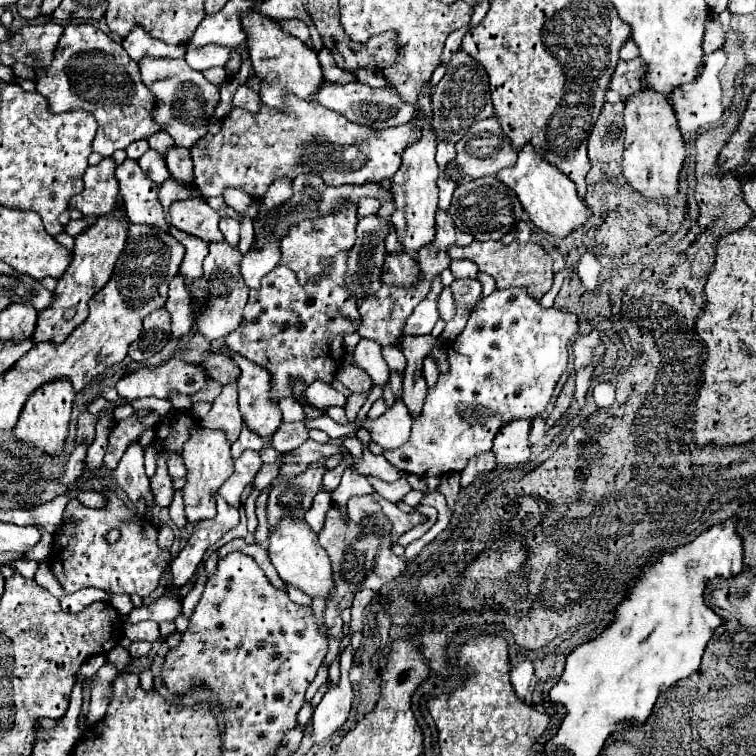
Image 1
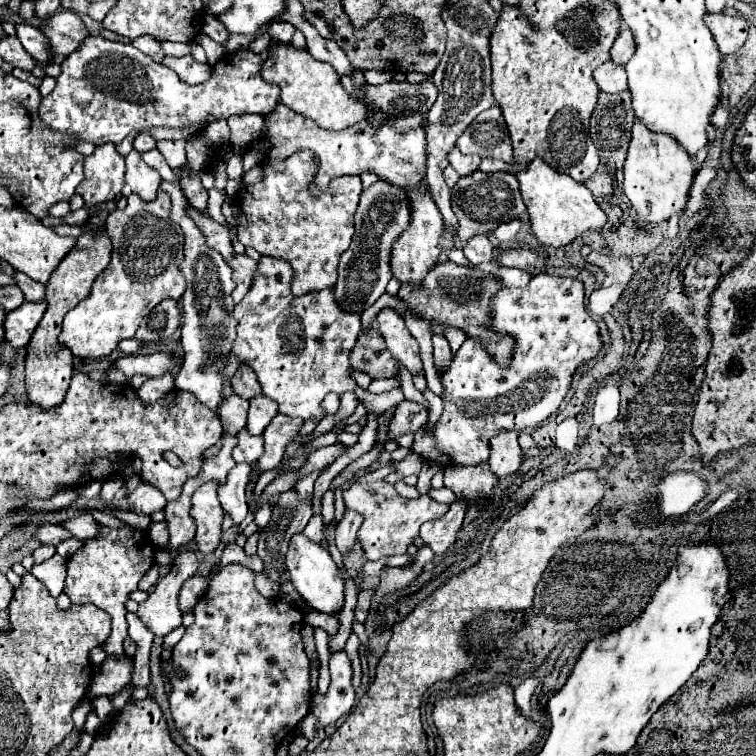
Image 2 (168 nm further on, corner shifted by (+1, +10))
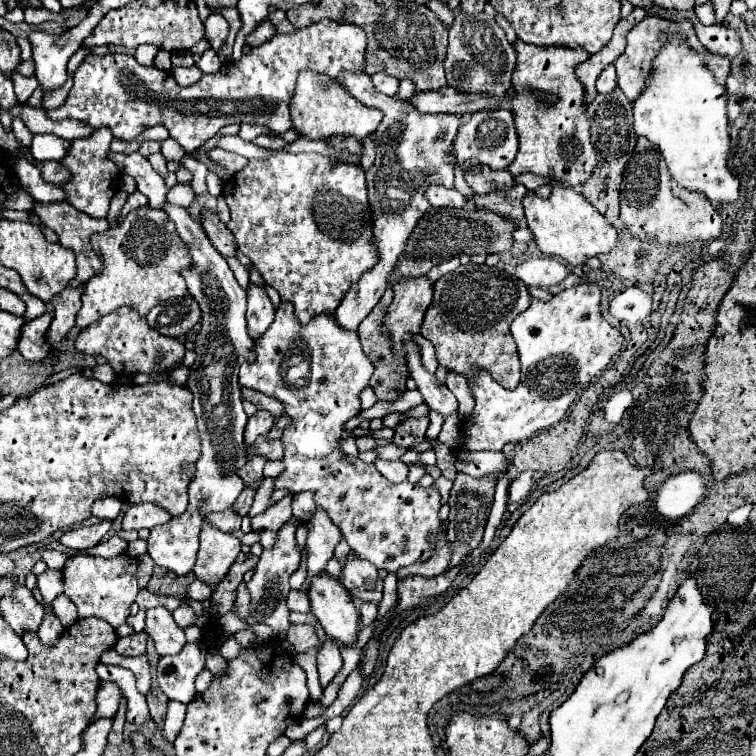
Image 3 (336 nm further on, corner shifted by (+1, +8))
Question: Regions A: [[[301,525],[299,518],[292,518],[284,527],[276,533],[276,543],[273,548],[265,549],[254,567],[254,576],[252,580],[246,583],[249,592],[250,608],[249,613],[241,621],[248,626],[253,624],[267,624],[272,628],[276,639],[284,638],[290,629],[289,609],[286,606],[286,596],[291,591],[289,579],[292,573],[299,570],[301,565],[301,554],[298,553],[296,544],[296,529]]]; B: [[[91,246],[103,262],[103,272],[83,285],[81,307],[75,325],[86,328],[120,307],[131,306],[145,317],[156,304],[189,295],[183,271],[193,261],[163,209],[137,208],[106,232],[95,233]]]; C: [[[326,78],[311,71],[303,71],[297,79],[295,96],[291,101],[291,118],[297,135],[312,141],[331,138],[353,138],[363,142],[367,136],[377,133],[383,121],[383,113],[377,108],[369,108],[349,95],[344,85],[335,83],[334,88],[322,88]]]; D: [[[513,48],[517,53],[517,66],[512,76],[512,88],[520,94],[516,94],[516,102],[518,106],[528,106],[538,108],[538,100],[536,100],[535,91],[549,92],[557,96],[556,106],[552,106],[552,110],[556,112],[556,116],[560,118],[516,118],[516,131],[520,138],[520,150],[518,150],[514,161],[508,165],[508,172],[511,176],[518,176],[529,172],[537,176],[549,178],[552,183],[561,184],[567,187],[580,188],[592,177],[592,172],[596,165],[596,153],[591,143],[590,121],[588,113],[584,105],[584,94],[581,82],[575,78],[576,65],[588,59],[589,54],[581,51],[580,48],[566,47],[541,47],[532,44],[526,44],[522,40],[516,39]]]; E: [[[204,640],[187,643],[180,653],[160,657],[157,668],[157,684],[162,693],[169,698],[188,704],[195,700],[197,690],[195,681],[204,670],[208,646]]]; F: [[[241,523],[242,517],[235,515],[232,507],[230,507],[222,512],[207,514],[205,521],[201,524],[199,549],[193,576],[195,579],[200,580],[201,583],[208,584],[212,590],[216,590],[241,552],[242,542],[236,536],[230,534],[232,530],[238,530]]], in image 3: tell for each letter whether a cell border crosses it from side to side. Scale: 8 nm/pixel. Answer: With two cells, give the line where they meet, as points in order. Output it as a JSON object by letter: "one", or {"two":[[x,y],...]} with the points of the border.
{"A":"one","B":"one","C":"one","D":"one","E":"one","F":{"two":[[204,521],[218,530],[229,533]]}}

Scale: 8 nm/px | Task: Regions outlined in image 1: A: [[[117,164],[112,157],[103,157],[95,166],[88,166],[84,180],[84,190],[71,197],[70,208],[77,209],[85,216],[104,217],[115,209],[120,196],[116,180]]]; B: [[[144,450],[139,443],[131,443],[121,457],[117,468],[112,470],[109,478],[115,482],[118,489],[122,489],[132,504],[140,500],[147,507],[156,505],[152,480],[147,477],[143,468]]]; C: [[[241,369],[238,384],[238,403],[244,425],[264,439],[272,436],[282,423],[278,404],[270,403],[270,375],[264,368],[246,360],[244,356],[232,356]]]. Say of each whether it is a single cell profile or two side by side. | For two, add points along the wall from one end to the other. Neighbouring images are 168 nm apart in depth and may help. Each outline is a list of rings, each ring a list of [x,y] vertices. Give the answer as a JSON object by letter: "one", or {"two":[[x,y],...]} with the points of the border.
{"A":"one","B":"one","C":"one"}

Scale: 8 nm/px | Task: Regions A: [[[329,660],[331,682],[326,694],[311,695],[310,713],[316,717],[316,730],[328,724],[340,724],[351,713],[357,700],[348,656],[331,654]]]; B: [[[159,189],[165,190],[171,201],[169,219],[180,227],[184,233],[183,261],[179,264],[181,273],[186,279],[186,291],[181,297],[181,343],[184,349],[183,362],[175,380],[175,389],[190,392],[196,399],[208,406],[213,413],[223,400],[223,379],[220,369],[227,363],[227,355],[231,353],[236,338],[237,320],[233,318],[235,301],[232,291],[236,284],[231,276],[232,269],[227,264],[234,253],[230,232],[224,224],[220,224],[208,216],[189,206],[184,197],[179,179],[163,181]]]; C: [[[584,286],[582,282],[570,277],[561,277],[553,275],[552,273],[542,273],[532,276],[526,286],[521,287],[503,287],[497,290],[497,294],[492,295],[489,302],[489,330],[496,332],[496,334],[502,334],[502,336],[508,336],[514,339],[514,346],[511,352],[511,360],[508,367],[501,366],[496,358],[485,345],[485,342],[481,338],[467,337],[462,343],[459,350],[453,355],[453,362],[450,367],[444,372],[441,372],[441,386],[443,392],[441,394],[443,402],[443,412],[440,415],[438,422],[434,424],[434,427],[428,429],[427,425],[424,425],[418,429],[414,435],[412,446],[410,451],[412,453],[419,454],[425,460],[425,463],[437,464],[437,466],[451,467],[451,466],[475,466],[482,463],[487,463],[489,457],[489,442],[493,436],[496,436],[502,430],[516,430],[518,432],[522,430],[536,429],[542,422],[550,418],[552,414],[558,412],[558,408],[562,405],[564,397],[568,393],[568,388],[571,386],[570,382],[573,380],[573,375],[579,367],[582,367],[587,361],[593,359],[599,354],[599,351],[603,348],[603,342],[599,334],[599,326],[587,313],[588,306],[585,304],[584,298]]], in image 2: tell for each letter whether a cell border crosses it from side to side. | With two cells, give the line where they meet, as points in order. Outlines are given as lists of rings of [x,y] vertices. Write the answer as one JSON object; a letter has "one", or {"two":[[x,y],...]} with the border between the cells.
{"A":"one","B":{"two":[[188,205],[185,212],[204,236],[205,242],[215,249],[226,261]]},"C":"one"}

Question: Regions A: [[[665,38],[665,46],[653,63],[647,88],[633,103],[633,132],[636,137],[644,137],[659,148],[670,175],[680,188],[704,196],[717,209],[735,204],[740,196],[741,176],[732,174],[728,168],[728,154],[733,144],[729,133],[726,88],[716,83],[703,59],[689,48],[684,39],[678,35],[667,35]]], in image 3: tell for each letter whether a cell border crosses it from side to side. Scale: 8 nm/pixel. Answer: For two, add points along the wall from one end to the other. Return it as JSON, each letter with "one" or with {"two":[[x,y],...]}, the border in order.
{"A":"one"}

